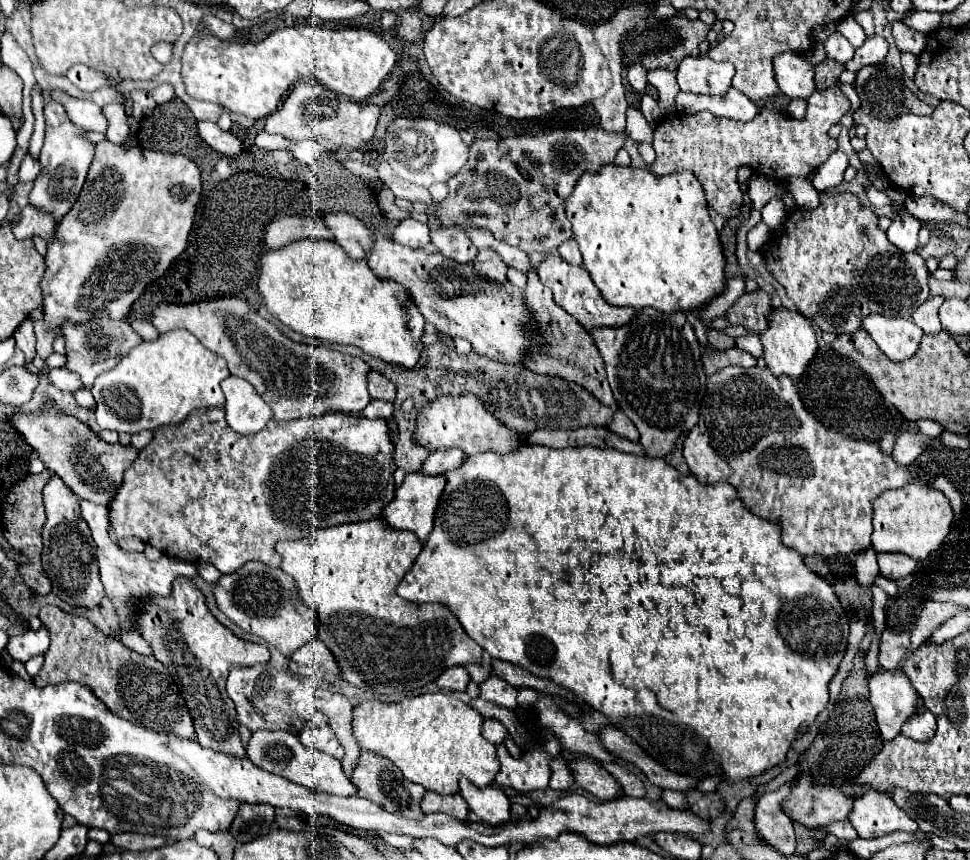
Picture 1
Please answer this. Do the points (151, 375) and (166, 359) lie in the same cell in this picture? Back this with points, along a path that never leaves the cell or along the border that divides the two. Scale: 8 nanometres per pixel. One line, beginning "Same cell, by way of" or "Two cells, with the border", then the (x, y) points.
Same cell, by way of (165, 373)

